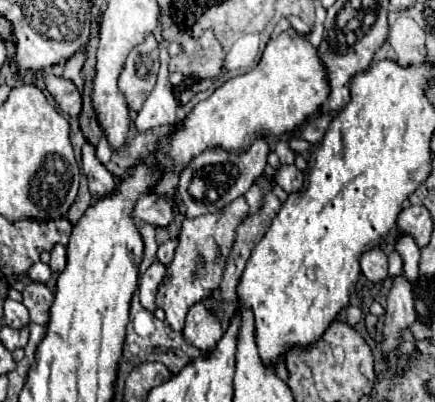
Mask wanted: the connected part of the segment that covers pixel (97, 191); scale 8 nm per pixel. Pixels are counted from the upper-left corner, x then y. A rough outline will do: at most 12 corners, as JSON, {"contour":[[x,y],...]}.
{"contour":[[83,143],[83,171],[89,191],[103,197],[115,189],[115,177]]}

